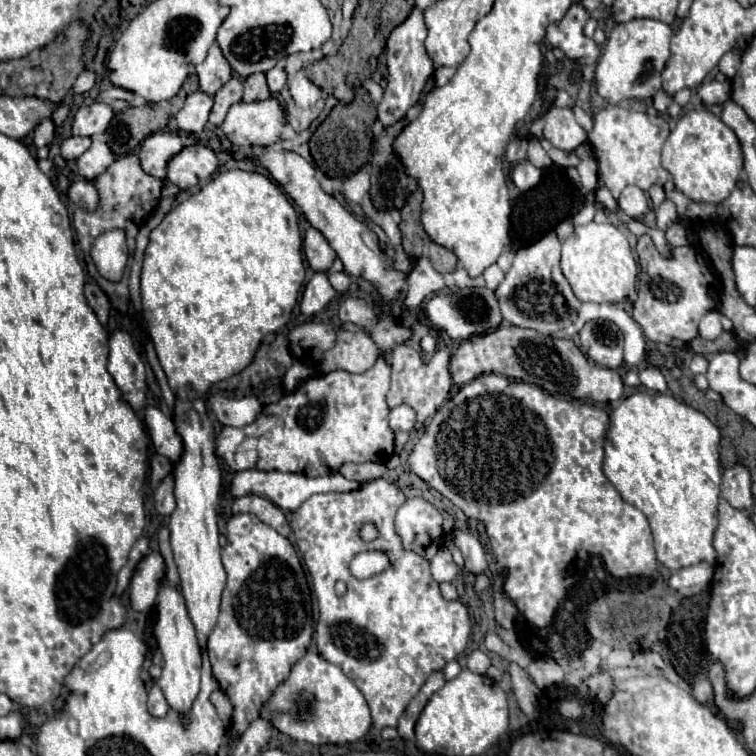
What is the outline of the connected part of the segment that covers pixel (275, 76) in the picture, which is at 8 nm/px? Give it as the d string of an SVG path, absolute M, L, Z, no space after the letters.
M274 67L274 69L270 69L266 73L266 79L268 79L268 89L272 93L278 93L284 87L284 83L286 83L286 73L284 73L282 67Z

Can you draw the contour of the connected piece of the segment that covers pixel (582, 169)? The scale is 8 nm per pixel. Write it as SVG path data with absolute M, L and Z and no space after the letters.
M582 145L580 149L576 149L578 157L580 157L580 165L576 167L578 169L578 175L580 175L580 181L582 181L582 187L588 189L588 191L594 191L596 189L596 173L598 173L598 165L596 161L592 159L592 155L586 151L586 147Z

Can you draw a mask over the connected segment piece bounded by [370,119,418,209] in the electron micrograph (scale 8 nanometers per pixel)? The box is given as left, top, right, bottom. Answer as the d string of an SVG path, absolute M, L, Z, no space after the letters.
M406 119L396 121L394 125L386 127L374 145L374 155L370 161L370 177L372 177L372 201L378 209L386 209L388 205L402 207L406 195L418 189L418 181L412 179L402 165L400 157L396 155L392 143L400 135L400 131L408 125Z

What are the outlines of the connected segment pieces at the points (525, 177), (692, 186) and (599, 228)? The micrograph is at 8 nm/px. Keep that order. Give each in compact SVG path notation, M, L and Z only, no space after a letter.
M520 161L512 169L512 181L520 191L528 191L542 179L542 171L530 161Z
M688 111L670 131L662 149L662 167L672 175L678 191L696 203L720 203L736 187L742 171L742 151L732 129L710 111Z
M586 223L574 229L574 233L562 245L562 273L568 279L574 295L580 301L594 303L620 303L636 285L638 265L634 261L628 239L612 223Z

